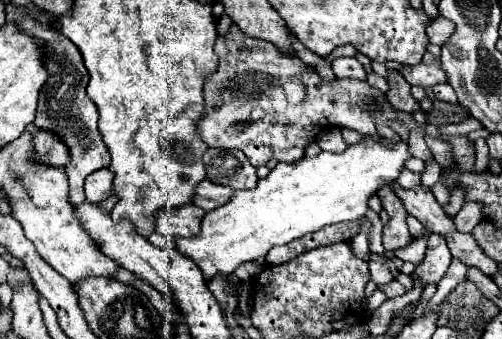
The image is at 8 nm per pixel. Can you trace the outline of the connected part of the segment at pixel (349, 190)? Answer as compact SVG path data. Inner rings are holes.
M367 136L365 142L349 146L343 154L321 152L315 158L305 156L297 164L279 162L253 190L235 190L227 204L207 212L197 236L177 238L173 244L199 264L205 282L217 274L231 276L239 264L267 256L277 244L289 244L323 226L365 216L369 196L397 180L409 156L407 142L393 142L387 148Z

